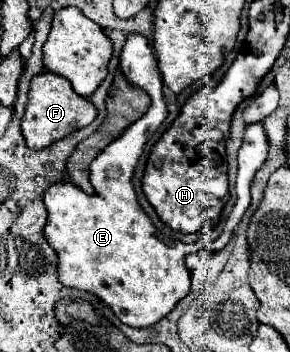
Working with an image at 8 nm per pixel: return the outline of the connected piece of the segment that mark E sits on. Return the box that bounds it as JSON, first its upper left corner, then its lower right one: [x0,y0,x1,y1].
[45,35,197,327]

